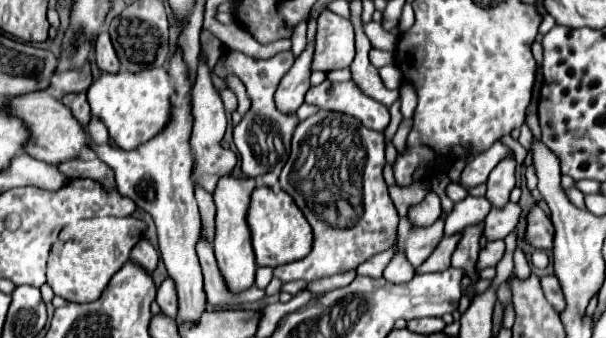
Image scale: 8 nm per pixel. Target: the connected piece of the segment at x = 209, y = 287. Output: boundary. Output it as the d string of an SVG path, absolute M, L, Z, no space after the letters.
M200 238L196 250L198 250L200 264L202 264L204 290L206 290L206 298L208 298L210 306L242 306L242 304L252 304L252 302L264 298L264 290L260 290L256 286L250 286L242 294L230 292L226 286L226 280L222 278L222 274L218 270L212 246Z

